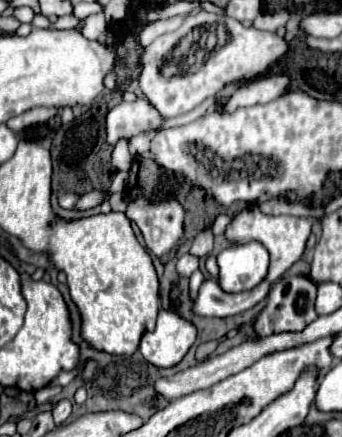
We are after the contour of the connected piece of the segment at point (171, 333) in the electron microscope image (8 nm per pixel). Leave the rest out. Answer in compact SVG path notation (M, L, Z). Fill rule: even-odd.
M176 285L170 289L170 309L162 309L158 313L158 321L154 331L146 331L140 341L140 353L144 359L156 367L172 367L176 365L186 351L192 347L196 339L196 327L192 321L184 319L176 311L176 303L180 299L180 291Z

